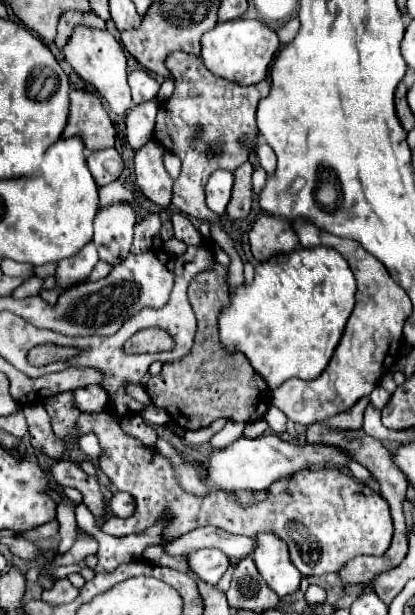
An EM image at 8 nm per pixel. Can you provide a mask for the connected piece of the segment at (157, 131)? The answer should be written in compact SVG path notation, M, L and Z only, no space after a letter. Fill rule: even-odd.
M172 53L166 59L168 71L176 79L176 89L168 101L164 101L158 109L156 127L154 127L154 139L158 143L180 157L182 161L182 173L180 179L174 181L174 197L172 205L182 211L188 217L208 221L212 223L210 237L230 255L232 263L228 265L228 287L234 291L238 285L244 283L242 277L242 259L238 251L234 249L234 241L228 237L228 233L220 227L220 217L212 213L206 207L204 201L204 187L210 179L210 175L216 169L228 169L234 171L238 165L248 161L248 149L240 143L242 137L252 137L258 133L256 127L256 105L260 97L266 97L270 91L268 81L260 81L256 85L234 85L232 81L226 81L222 77L212 75L200 57L188 55L188 53ZM202 131L202 139L196 139L196 133ZM222 131L222 137L220 137Z

